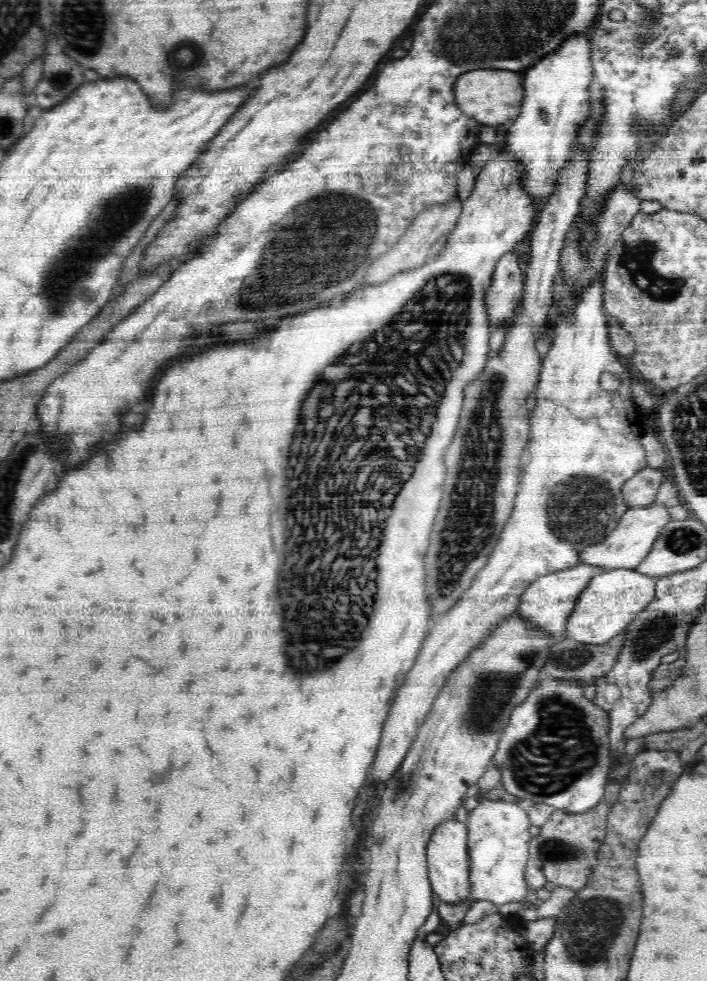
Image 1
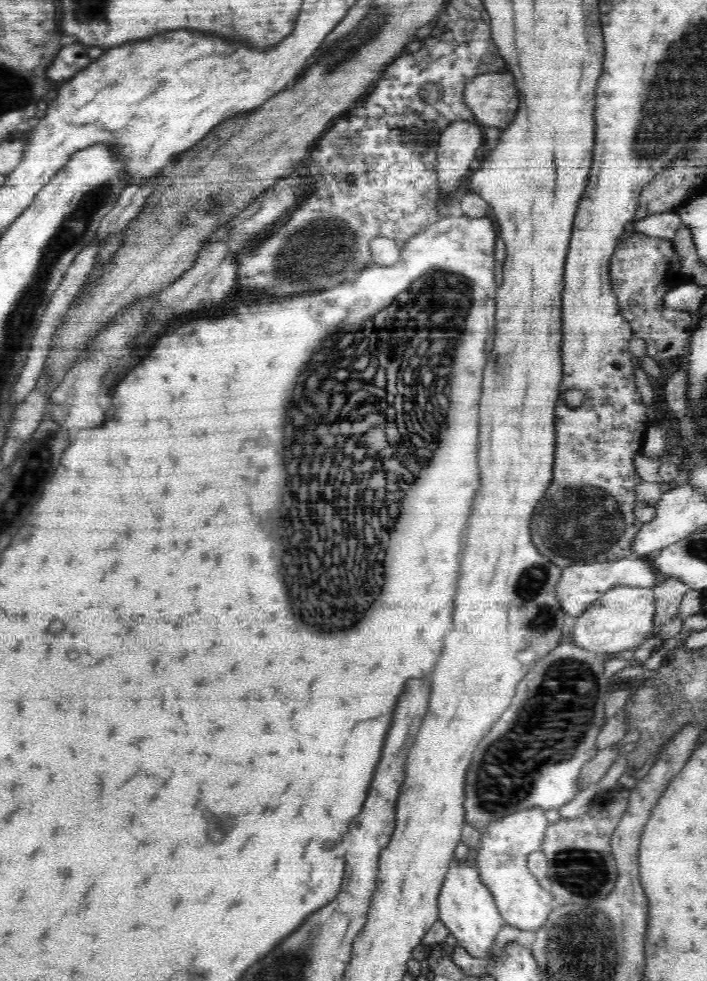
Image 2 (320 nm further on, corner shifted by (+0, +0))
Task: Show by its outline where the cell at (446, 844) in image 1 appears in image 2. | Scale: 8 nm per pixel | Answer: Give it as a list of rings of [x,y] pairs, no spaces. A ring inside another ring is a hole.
[[[452,860],[440,888],[438,908],[439,920],[456,937],[458,946],[464,948],[472,958],[484,958],[490,952],[498,932],[505,925],[504,917],[497,909],[492,893],[482,883],[478,869],[466,865],[465,860],[461,863]]]

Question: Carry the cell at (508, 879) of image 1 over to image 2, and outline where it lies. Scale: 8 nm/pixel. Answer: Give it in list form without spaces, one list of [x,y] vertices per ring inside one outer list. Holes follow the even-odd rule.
[[[528,808],[500,820],[492,820],[482,832],[479,843],[476,864],[481,881],[492,893],[505,924],[520,930],[540,930],[556,907],[551,893],[538,885],[538,879],[527,868],[527,856],[541,850],[548,826],[543,809]]]

